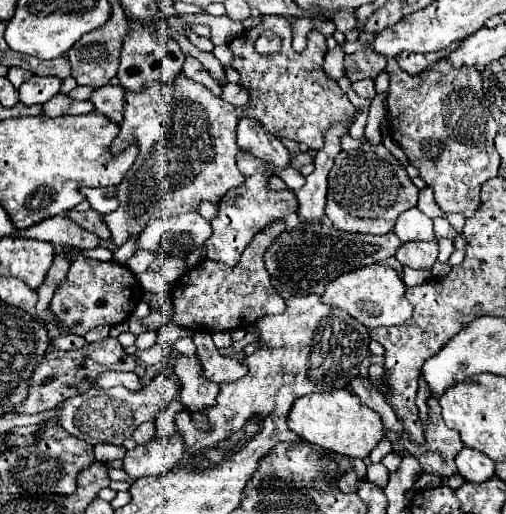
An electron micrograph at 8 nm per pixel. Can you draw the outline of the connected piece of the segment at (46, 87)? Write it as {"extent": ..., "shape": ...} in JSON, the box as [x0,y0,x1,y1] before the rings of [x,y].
{"extent":[18,76,62,106],"shape":[[[32,76],[30,80],[26,80],[18,88],[20,102],[26,104],[26,106],[44,104],[44,102],[48,102],[52,96],[56,96],[60,92],[60,84],[62,84],[62,80],[54,78],[54,76],[48,76],[48,78]]]}

